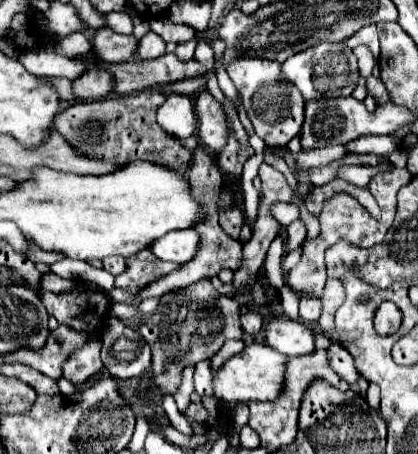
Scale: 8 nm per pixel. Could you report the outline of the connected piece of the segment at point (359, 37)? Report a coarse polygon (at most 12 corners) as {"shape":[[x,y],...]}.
{"shape":[[375,25],[363,27],[351,39],[347,47],[355,49],[365,45],[373,57],[379,57],[379,37]]}

